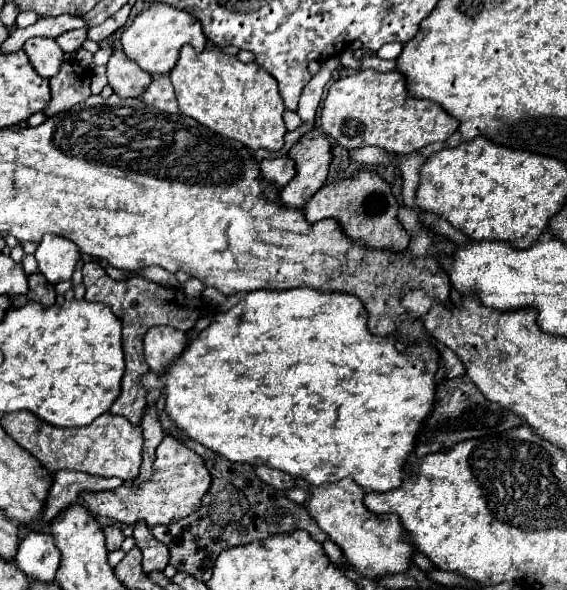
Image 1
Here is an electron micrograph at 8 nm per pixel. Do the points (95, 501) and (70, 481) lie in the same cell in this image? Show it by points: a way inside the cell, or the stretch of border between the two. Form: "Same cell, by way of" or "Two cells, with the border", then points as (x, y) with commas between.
Two cells, with the border (79, 498), (79, 495), (85, 491), (108, 491), (119, 488), (120, 486), (124, 485)

